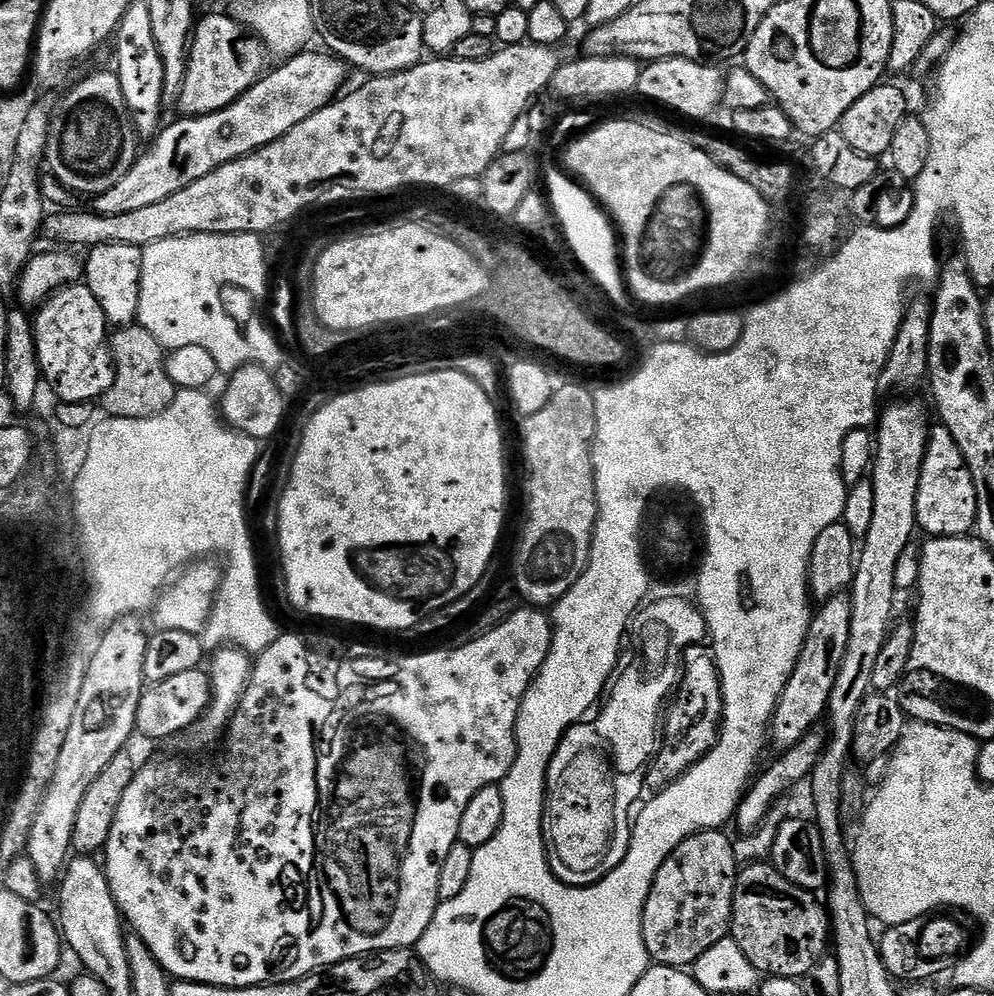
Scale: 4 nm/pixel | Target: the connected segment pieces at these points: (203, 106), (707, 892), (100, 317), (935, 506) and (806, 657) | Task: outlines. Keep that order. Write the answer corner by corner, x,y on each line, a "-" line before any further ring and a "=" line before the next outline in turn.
208,14
195,23
189,43
186,78
176,99
183,117
205,116
233,104
265,71
267,45
235,17
228,16
=
724,830
693,832
669,854
666,862
662,862
650,886
642,914
642,938
646,942
649,961
684,970
702,958
702,954
706,954
714,942
729,935
732,926
732,895
738,871
733,841
733,837
728,837
=
87,283
69,284
39,305
34,316
34,331
40,375
47,387
48,384
52,387
57,401
86,404
108,393
116,373
110,347
110,325
=
942,426
928,433
926,454
922,458
922,474
918,478
916,499
916,527
929,537
967,536
975,529
978,502
974,490
974,478
954,442
954,434
=
844,594
830,597
815,609
812,620
808,623
802,654
798,654
798,662
794,666
794,674
790,674
772,712
770,744
777,748
777,753
783,754
795,746
815,727
813,725
819,719
821,721
825,717
830,690
834,690
834,678
838,678
838,670
850,642
851,617
852,601

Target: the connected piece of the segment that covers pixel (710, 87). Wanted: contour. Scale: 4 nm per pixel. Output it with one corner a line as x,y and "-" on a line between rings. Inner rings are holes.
681,56
645,63
640,69
636,92
656,104
665,104
684,116
700,120
703,116
710,115
716,107
719,109
724,99
725,73
708,64
711,63
687,60

